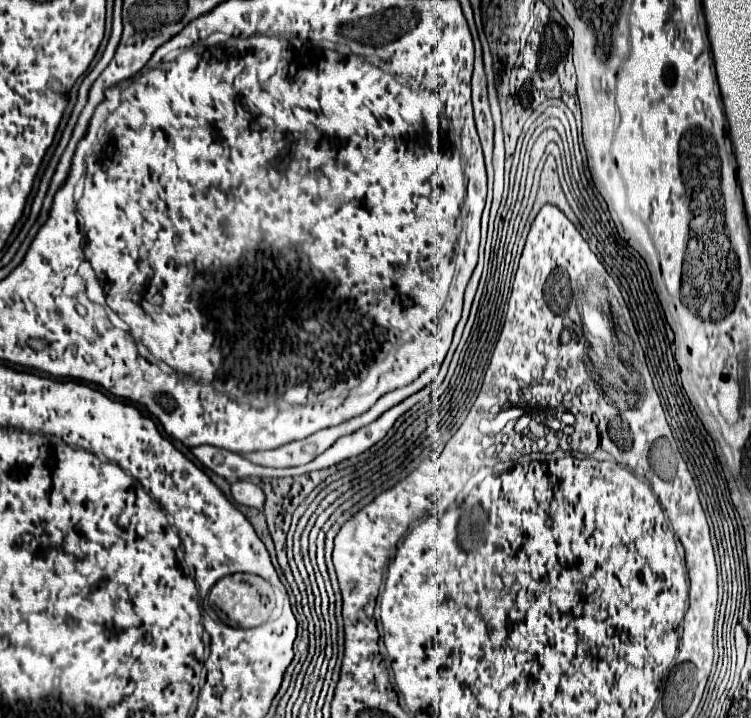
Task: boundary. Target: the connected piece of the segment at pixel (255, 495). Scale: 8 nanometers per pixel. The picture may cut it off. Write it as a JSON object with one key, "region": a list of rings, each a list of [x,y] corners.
{"region":[[[236,481],[230,485],[230,491],[232,491],[232,497],[236,503],[240,505],[246,505],[246,507],[256,507],[260,509],[262,503],[264,503],[264,493],[258,485],[250,483],[250,481]]]}

